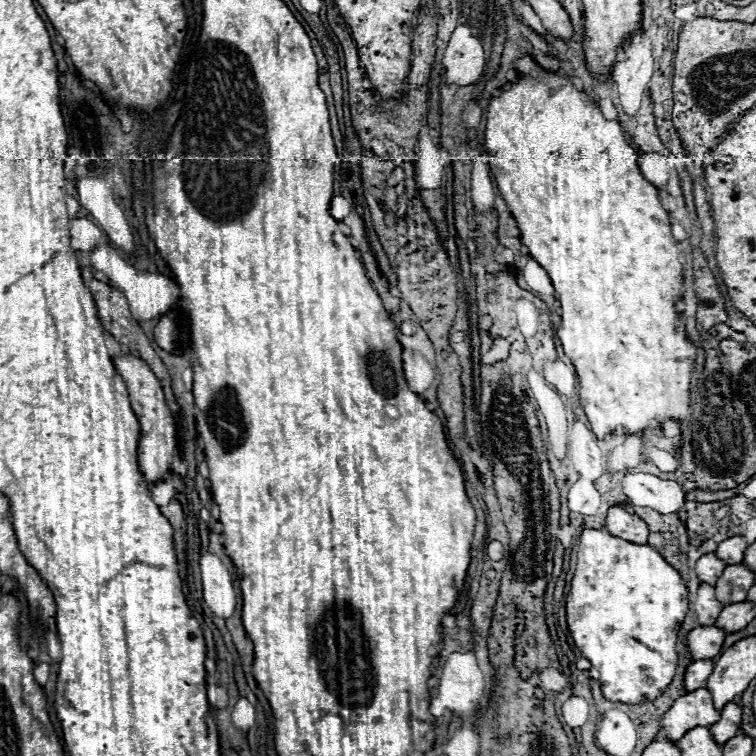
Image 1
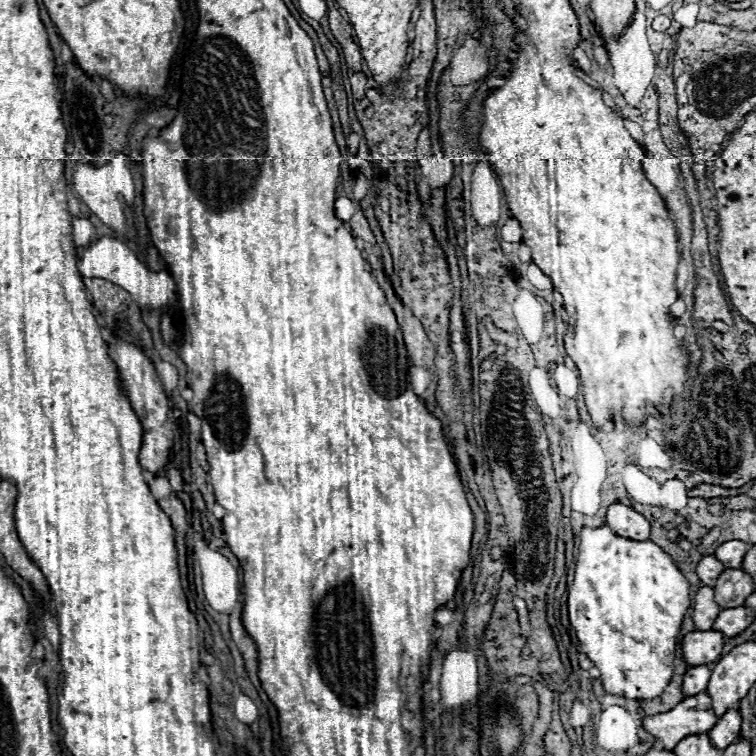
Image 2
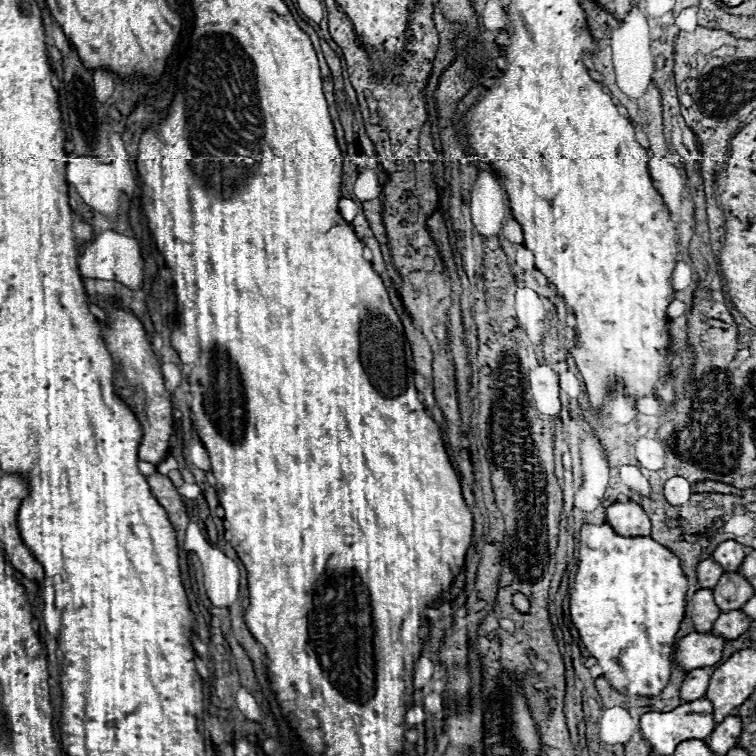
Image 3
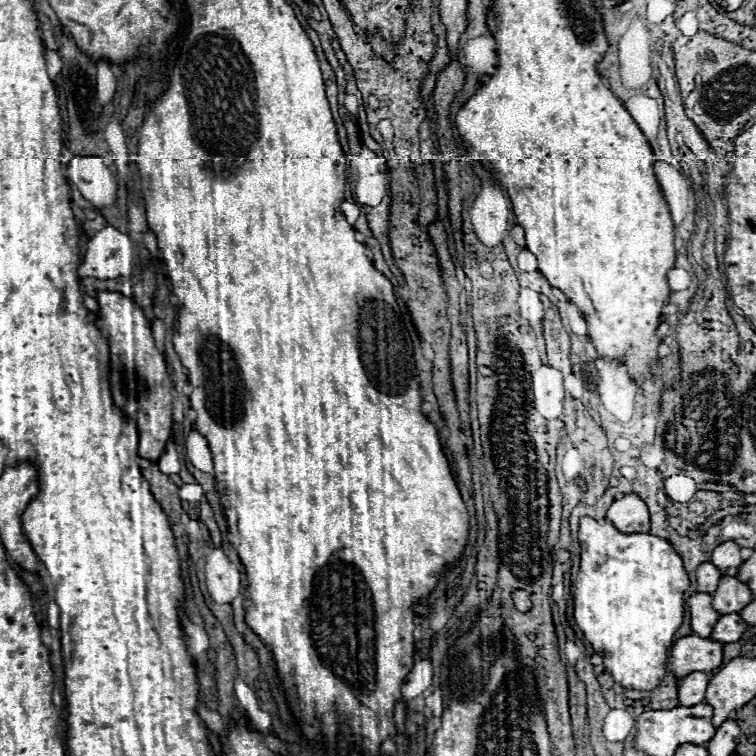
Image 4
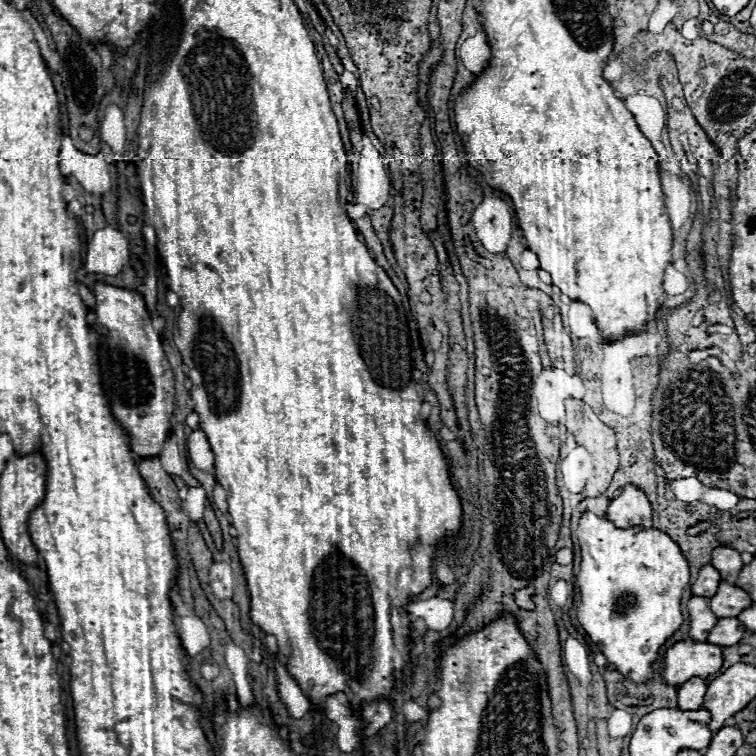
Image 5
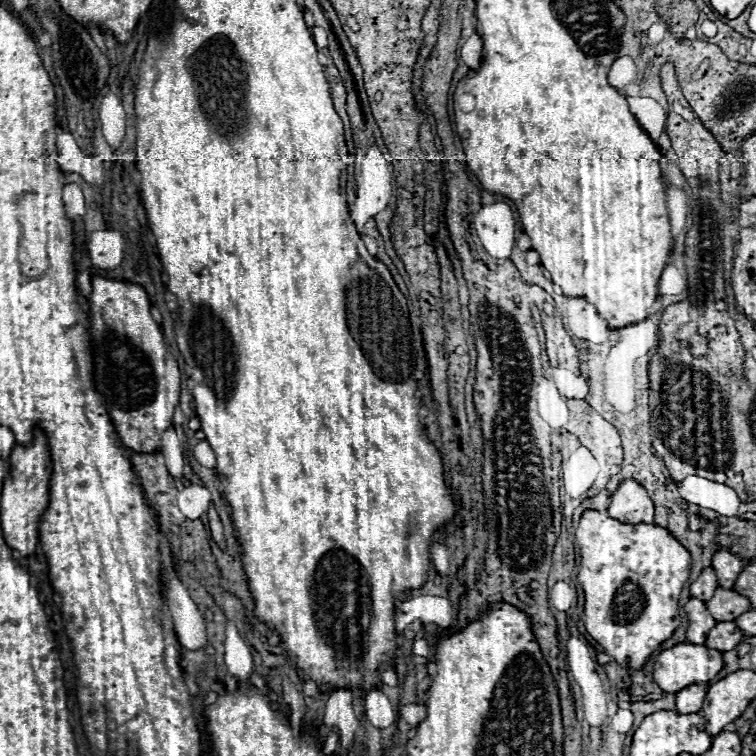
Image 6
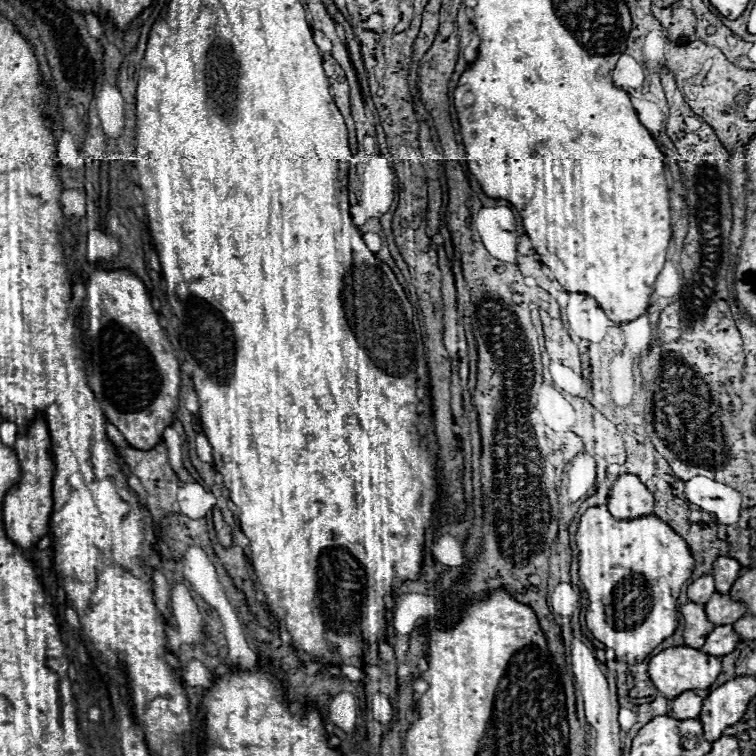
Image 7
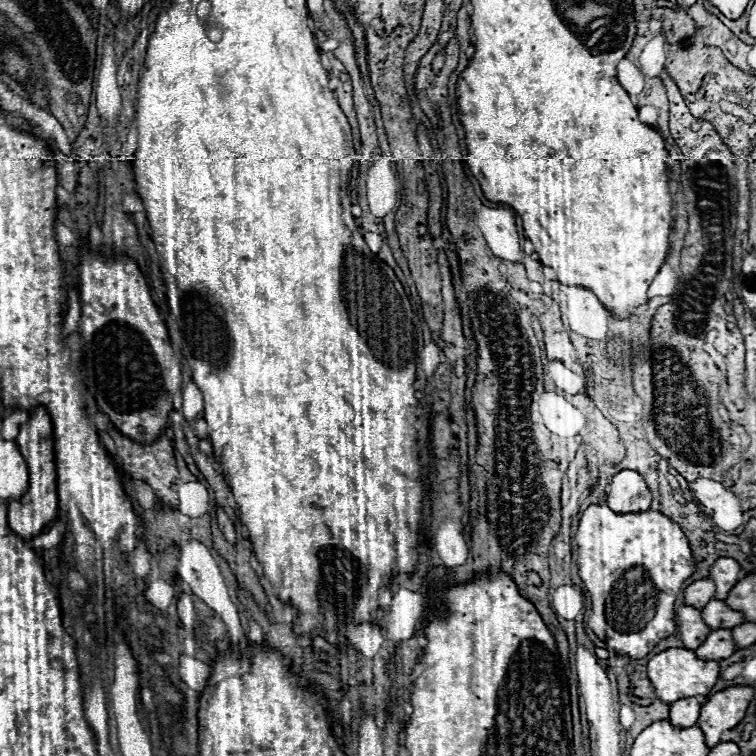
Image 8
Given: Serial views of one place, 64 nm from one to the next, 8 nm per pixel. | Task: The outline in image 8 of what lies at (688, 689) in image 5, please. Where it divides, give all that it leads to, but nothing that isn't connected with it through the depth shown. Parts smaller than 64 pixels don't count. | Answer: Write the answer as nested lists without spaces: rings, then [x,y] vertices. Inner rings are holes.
[[[698,698],[692,700],[678,700],[670,706],[670,724],[676,728],[690,728],[696,724],[700,714],[700,702]]]

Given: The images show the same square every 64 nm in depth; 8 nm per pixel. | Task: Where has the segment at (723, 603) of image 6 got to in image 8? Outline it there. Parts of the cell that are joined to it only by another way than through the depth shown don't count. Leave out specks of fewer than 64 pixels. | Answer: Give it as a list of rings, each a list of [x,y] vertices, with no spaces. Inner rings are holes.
[[[710,600],[704,608],[702,608],[702,618],[704,622],[712,628],[734,628],[738,624],[744,622],[744,616],[732,608],[728,608],[722,600]]]

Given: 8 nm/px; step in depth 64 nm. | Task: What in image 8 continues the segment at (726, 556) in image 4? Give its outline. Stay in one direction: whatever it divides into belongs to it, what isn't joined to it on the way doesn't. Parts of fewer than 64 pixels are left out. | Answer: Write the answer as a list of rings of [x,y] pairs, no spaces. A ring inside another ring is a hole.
[[[718,558],[710,566],[710,580],[716,584],[716,600],[726,600],[728,592],[736,586],[740,574],[740,564],[734,558]]]

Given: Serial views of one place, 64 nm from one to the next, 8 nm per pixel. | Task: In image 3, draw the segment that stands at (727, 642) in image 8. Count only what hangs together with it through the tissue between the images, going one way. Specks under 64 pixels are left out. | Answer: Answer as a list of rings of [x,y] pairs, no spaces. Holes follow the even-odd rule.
[[[732,610],[732,612],[722,612],[720,618],[714,622],[712,634],[720,636],[724,640],[736,640],[740,634],[744,634],[748,630],[752,620],[748,620],[748,616],[744,616],[740,610]]]

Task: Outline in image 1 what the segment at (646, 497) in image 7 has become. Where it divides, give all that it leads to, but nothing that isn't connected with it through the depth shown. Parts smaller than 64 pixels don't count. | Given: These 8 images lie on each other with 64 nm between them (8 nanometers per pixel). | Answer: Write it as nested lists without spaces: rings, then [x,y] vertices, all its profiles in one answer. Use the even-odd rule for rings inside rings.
[[[612,506],[608,510],[606,528],[612,532],[612,536],[620,536],[622,540],[632,540],[634,544],[648,542],[648,524],[624,506]]]

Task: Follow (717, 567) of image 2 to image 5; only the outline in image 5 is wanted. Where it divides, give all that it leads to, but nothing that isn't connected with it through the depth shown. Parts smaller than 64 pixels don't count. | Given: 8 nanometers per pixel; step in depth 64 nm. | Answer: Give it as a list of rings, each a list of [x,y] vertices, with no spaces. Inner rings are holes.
[[[708,564],[698,572],[698,580],[692,584],[692,594],[712,598],[716,594],[718,584],[720,584],[720,574]]]

